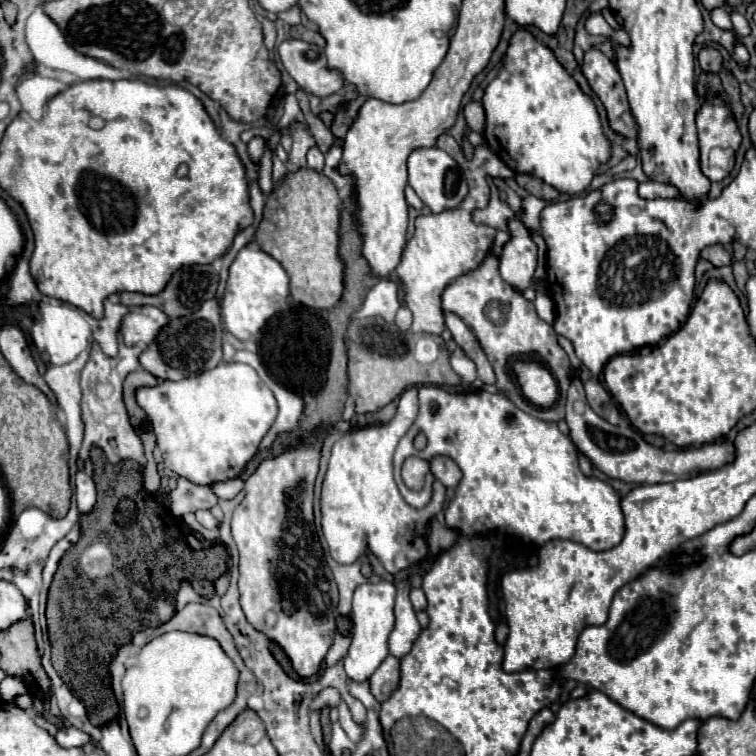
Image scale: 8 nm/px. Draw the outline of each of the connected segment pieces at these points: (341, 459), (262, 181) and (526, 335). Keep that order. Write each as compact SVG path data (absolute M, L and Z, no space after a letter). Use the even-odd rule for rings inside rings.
M410 388L400 396L400 408L390 422L346 432L332 448L322 486L322 530L332 558L340 564L356 562L362 556L364 540L366 548L384 564L386 572L396 576L428 550L424 534L432 512L406 504L392 476L394 450L418 416L416 392L416 388Z
M266 143L263 157L260 161L260 177L258 184L264 195L268 195L273 190L272 182L272 150Z
M488 254L478 268L474 268L472 272L456 278L452 284L448 284L444 294L442 294L442 308L448 310L448 312L458 314L464 320L464 324L472 328L472 332L476 334L488 362L494 368L498 392L502 392L512 404L516 404L516 408L520 408L522 412L526 412L526 414L530 414L534 418L540 418L540 420L546 420L546 422L564 420L566 390L570 386L570 362L568 362L568 356L558 346L558 336L554 334L554 328L548 322L544 322L542 318L538 318L534 304L528 302L510 284L502 282L502 278L498 274L498 258L496 256ZM528 354L542 358L542 362L550 368L550 372L554 374L556 382L558 382L560 398L552 408L538 410L536 406L530 406L530 402L526 402L522 398L516 382L508 374L510 362L514 358L518 358L518 356L528 356Z

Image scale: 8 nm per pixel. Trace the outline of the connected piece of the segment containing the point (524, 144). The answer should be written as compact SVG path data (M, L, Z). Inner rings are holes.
M518 30L512 36L504 62L504 68L488 84L482 98L486 110L486 144L514 172L532 174L562 194L584 192L590 186L598 166L610 158L610 142L602 132L600 116L592 98L586 96L576 80L560 66L554 52L540 44L528 30Z

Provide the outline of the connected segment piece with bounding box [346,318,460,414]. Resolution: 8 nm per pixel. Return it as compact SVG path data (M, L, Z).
M354 318L350 322L348 334L348 374L350 386L348 392L356 396L356 412L376 412L398 398L406 388L416 384L438 384L438 386L458 386L460 378L452 370L448 362L448 350L444 346L444 354L440 354L434 364L420 364L412 356L412 338L408 332L398 330L394 324L384 322L382 318Z

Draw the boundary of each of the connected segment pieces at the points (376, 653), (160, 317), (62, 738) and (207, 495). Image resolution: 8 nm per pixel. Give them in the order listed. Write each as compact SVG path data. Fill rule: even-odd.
M390 582L378 584L362 584L354 592L354 606L352 606L352 620L354 620L354 636L350 650L344 658L344 668L348 678L356 682L364 682L372 676L372 672L382 664L388 656L388 636L394 630L394 596Z
M142 306L140 310L130 310L120 324L120 334L126 346L136 344L150 344L154 340L154 334L168 322L166 314L158 310L156 306Z
M70 726L70 728L58 730L56 742L58 742L62 748L80 748L80 746L84 746L84 744L90 742L90 736L88 736L86 732L82 732L82 730Z
M178 478L178 486L170 494L170 502L172 514L180 518L182 514L194 510L210 510L218 502L218 498L210 490L210 486L198 486L188 482L186 478Z

